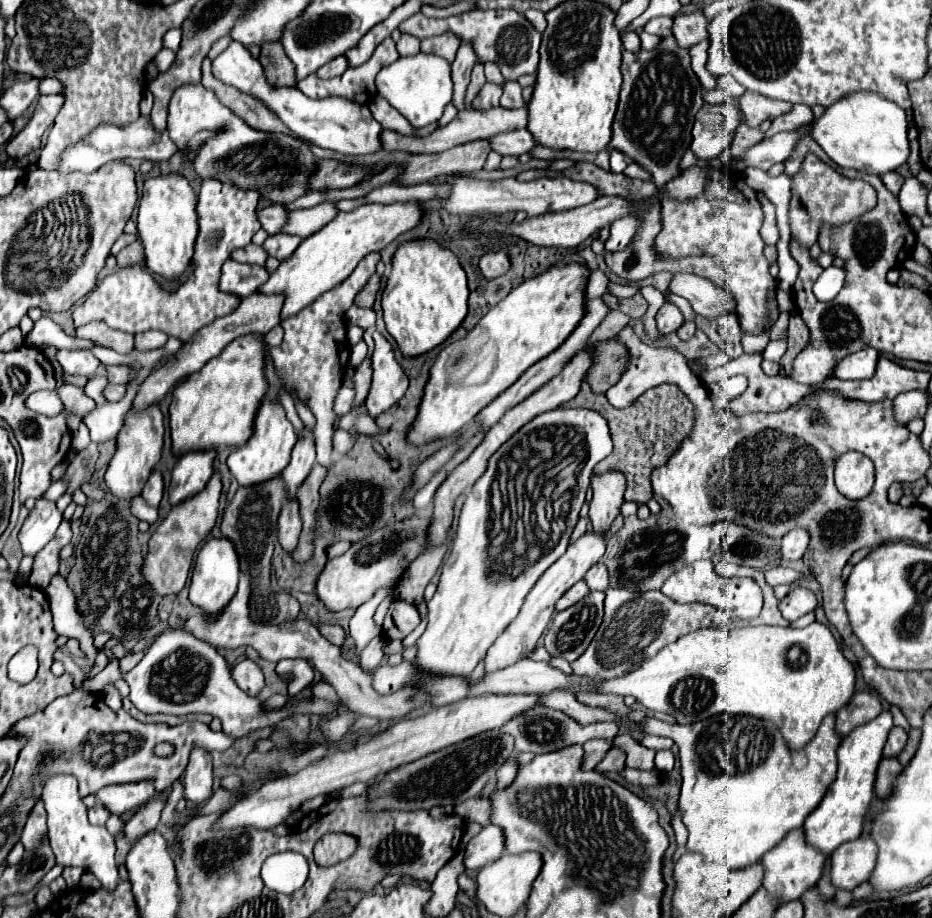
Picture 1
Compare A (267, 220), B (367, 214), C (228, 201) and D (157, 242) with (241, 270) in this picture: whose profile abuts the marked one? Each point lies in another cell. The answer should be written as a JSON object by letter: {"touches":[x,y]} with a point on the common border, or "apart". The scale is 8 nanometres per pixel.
{"A":"apart","B":{"touches":[264,282]},"C":{"touches":[218,283]},"D":"apart"}

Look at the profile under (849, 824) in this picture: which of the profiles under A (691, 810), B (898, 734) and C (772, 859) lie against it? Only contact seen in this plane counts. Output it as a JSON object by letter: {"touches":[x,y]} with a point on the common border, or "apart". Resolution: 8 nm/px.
{"A":{"touches":[829,785]},"B":{"touches":[885,741]},"C":{"touches":[811,845]}}

